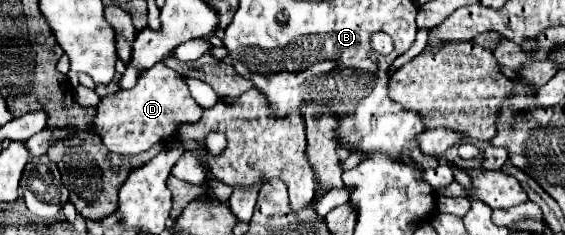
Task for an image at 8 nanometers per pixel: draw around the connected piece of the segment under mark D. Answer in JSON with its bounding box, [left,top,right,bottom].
[91,62,203,154]

